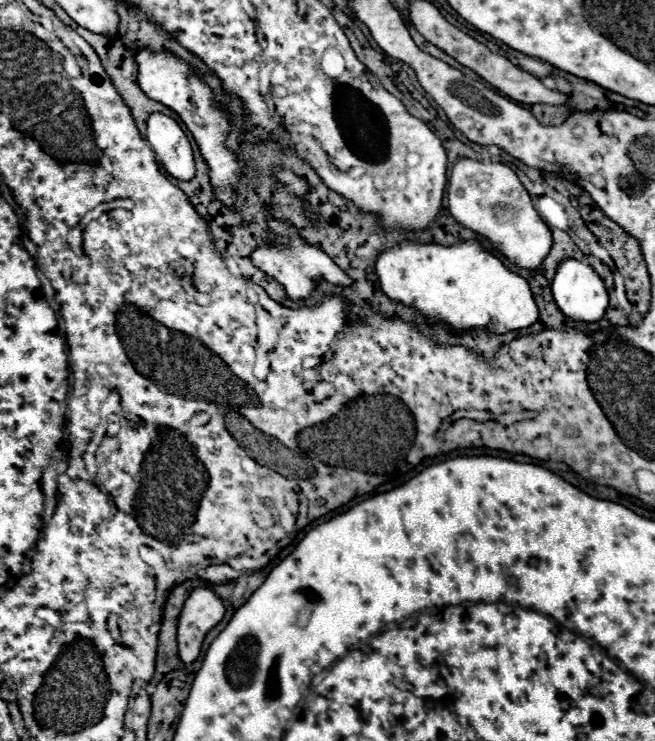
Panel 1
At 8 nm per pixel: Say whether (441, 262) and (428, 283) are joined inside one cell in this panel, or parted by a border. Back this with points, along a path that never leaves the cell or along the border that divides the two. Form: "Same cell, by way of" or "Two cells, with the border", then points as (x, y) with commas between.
Same cell, by way of (434, 273)

